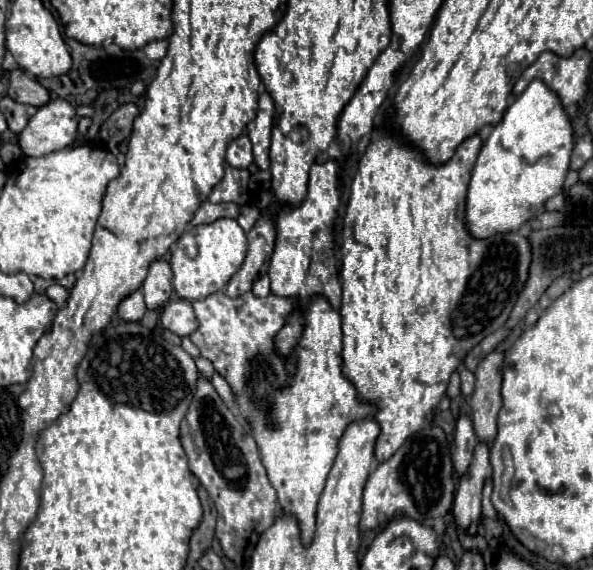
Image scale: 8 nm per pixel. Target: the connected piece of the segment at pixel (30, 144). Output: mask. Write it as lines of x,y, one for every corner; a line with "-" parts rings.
51,99
39,107
19,133
19,145
27,157
41,157
69,147
77,137
77,113
65,99

